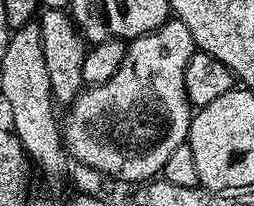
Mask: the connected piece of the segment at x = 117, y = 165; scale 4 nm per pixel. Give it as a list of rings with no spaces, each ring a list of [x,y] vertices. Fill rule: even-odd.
[[[170,18],[162,27],[130,40],[117,73],[107,83],[97,83],[79,92],[69,104],[71,116],[62,120],[62,138],[70,158],[77,164],[84,163],[103,175],[112,175],[123,183],[142,184],[162,172],[165,161],[177,150],[177,145],[187,141],[191,128],[193,106],[186,93],[186,67],[197,48],[193,33],[177,18]]]

